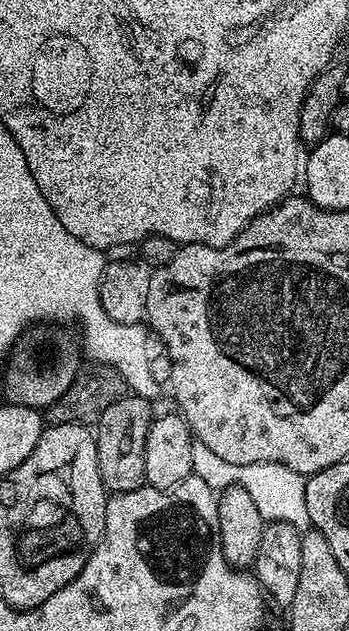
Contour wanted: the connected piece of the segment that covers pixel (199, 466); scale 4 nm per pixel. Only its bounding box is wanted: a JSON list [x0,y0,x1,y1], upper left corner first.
[190,442,312,533]

